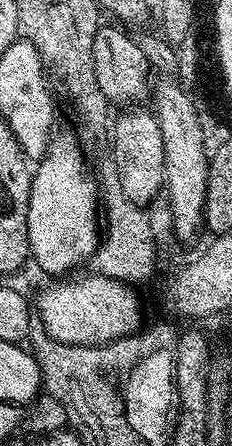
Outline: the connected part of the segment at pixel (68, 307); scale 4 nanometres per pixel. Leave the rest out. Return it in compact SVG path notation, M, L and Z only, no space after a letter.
M91 275L82 280L74 280L70 284L52 284L35 297L35 311L37 313L40 311L39 323L44 325L44 331L50 338L63 344L106 344L110 340L120 340L123 336L130 336L133 332L141 331L140 300L132 289L135 287L122 280L112 280L109 276Z

